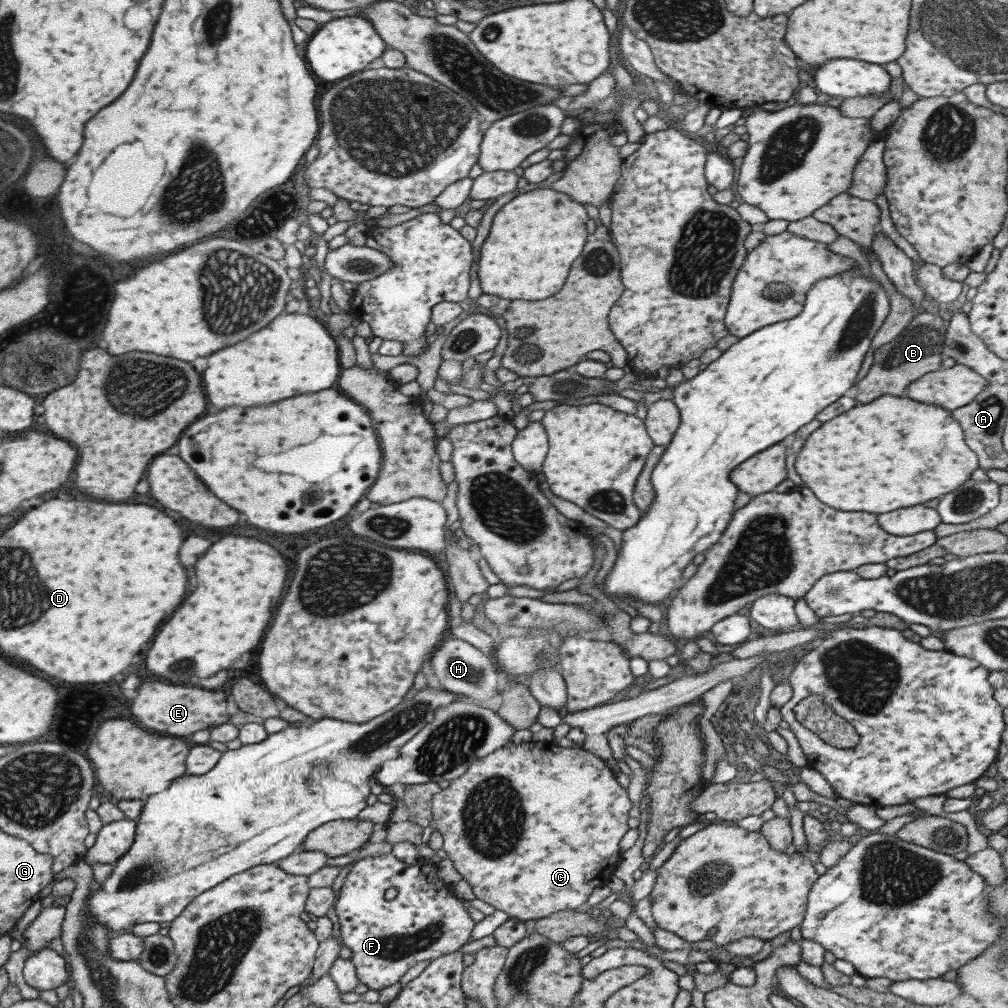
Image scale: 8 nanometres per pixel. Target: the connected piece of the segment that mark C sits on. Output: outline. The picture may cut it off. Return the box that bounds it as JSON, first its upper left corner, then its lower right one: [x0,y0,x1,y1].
[430,741,631,922]

